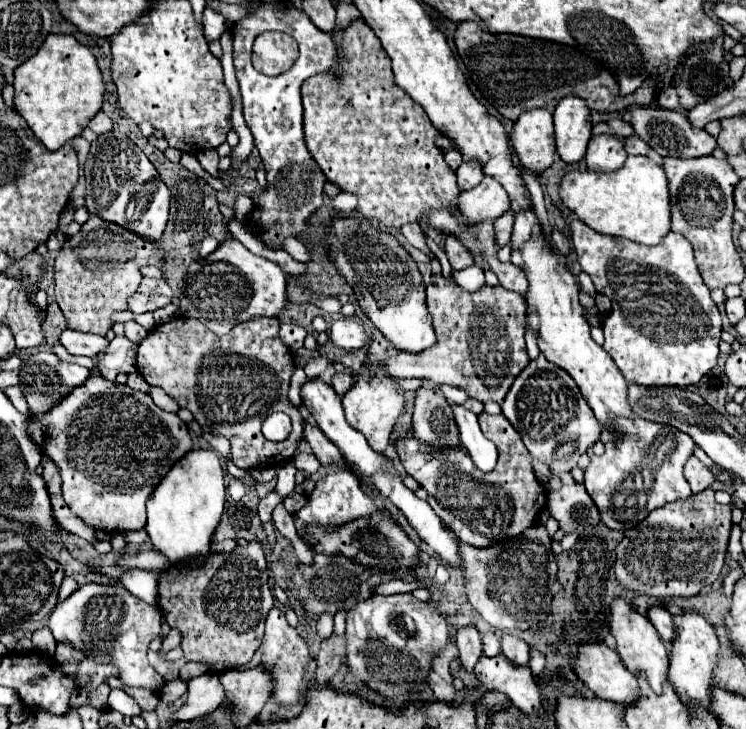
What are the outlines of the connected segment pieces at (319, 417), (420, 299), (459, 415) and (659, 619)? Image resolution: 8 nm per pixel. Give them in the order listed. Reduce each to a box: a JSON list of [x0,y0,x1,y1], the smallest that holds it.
[[301,380,465,572],[327,216,437,354],[453,406,497,472],[647,606,675,642]]

